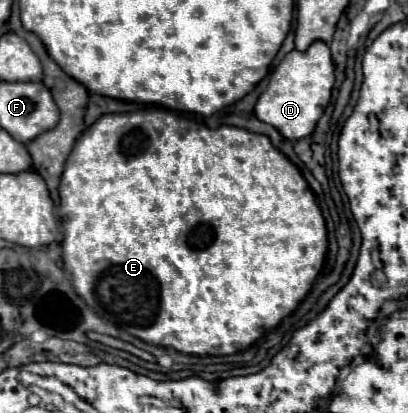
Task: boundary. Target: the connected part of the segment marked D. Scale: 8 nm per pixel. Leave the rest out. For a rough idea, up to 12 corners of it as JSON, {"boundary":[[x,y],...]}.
{"boundary":[[324,42],[292,50],[270,74],[256,116],[284,138],[314,132],[332,98]]}

